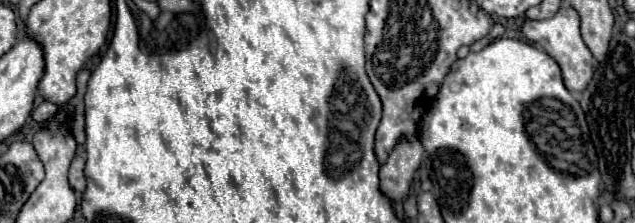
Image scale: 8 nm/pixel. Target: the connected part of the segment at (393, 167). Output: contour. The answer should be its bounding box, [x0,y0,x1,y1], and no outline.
[380,139,424,203]

